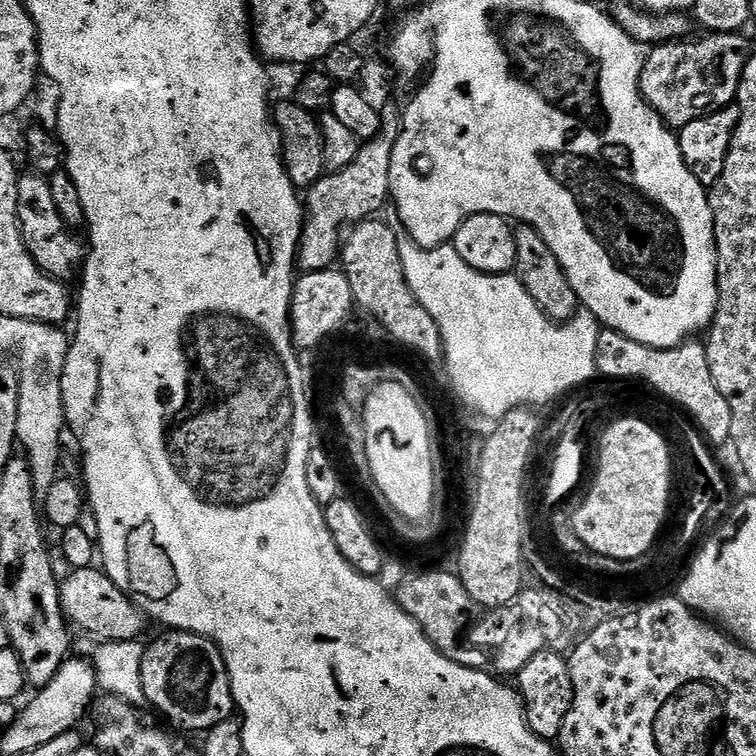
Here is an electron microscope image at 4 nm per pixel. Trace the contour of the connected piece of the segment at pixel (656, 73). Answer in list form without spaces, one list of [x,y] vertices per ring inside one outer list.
[[[717,32],[704,34],[701,40],[685,39],[683,42],[669,42],[653,47],[648,61],[643,61],[638,72],[638,90],[644,95],[645,102],[653,108],[661,121],[669,129],[685,128],[690,122],[727,108],[736,99],[736,91],[740,89],[740,79],[744,73],[744,61],[750,51],[750,45],[743,40],[743,35],[734,32]]]

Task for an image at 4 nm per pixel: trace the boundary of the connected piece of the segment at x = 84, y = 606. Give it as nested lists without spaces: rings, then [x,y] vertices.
[[[99,567],[78,568],[63,577],[60,586],[60,605],[64,619],[77,633],[93,636],[93,641],[140,640],[143,637],[146,617],[134,602]]]

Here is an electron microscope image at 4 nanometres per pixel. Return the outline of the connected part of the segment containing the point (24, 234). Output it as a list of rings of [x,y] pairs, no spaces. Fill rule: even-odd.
[[[36,174],[21,175],[18,182],[18,222],[20,223],[20,236],[24,239],[26,250],[30,250],[30,258],[34,258],[37,266],[48,276],[52,276],[56,280],[68,282],[71,281],[72,275],[75,277],[81,271],[86,259],[85,241],[81,237],[79,240],[76,234],[69,231],[63,218],[58,214],[58,210],[54,206],[54,198],[50,198],[50,186],[47,179],[41,178]]]

